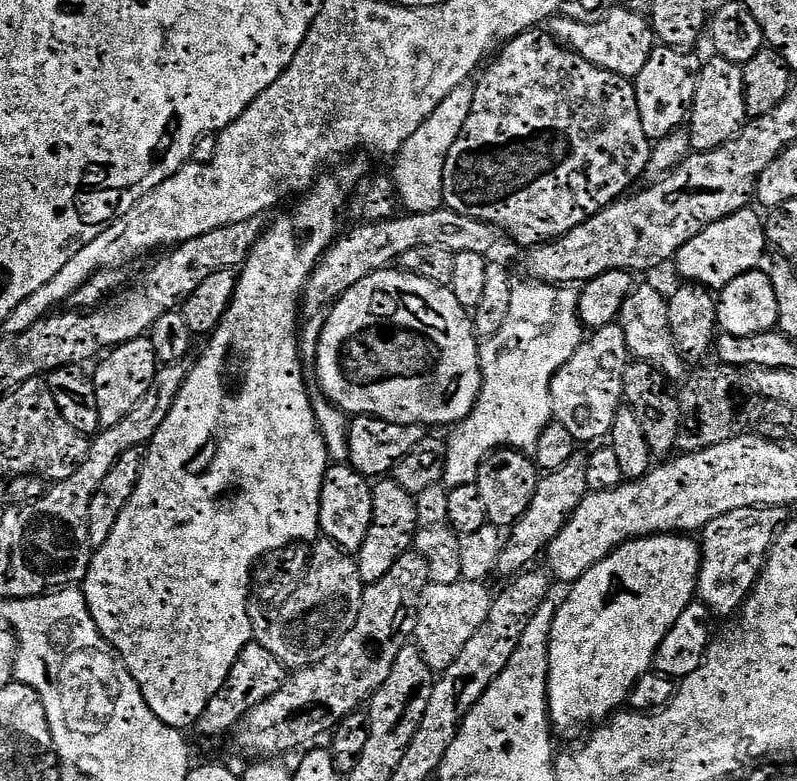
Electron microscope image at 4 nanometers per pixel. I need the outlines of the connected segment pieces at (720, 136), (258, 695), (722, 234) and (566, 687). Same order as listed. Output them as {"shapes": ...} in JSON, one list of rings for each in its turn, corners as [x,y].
{"shapes":[[[[713,55],[711,59],[703,61],[700,74],[696,78],[692,111],[686,121],[692,152],[709,152],[736,139],[750,119],[744,93],[743,67],[721,56]]],[[[255,642],[247,644],[242,654],[238,654],[222,690],[218,690],[214,698],[210,698],[200,719],[198,731],[204,736],[226,735],[235,724],[237,727],[243,721],[248,712],[254,710],[262,702],[266,702],[266,698],[273,696],[284,684],[285,679],[284,665],[278,662],[278,658],[274,658],[274,654],[270,654],[270,650],[266,650]]],[[[749,206],[706,226],[702,234],[690,238],[682,250],[674,257],[674,265],[684,275],[685,281],[700,284],[703,288],[719,290],[734,282],[747,272],[755,272],[764,260],[764,251],[769,251],[770,236],[766,224],[760,221],[755,207]]],[[[665,534],[663,536],[643,536],[640,540],[628,540],[622,546],[618,546],[607,556],[602,558],[582,578],[578,578],[575,584],[567,589],[568,597],[560,604],[556,617],[552,620],[552,629],[548,632],[546,643],[550,650],[550,670],[548,671],[548,715],[554,725],[555,731],[576,732],[579,728],[587,729],[589,726],[599,726],[605,720],[616,715],[628,703],[628,695],[638,678],[642,678],[647,672],[653,671],[656,663],[656,651],[662,646],[662,638],[670,634],[670,626],[678,622],[682,610],[694,603],[696,596],[696,583],[700,573],[700,545],[688,534]]]]}

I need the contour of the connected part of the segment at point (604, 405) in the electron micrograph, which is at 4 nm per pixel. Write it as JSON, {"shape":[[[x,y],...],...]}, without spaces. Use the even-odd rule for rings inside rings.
{"shape":[[[619,323],[607,324],[595,329],[580,345],[574,358],[570,358],[570,362],[566,362],[566,366],[562,366],[562,370],[558,370],[558,374],[554,374],[550,386],[550,402],[552,403],[552,415],[555,423],[566,426],[566,430],[570,430],[570,434],[574,434],[577,442],[584,442],[584,440],[603,441],[600,439],[603,436],[605,439],[611,433],[614,418],[622,407],[624,382],[629,375],[628,364],[630,365],[630,357],[626,344],[626,334],[621,330]]]}

